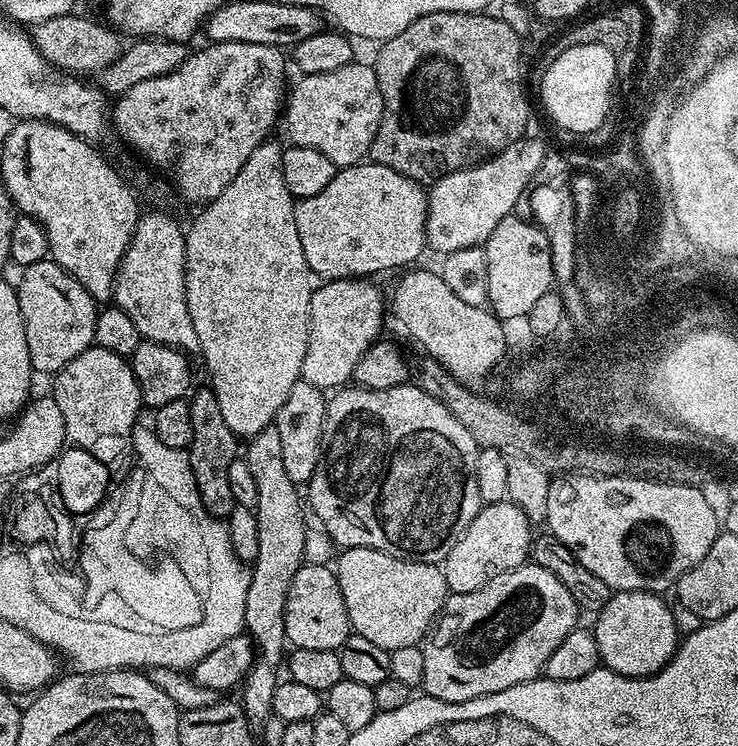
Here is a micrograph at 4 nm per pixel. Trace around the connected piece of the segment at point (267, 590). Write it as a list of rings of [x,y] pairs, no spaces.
[[[276,427],[258,430],[247,444],[248,449],[245,452],[243,449],[242,458],[246,466],[250,466],[250,474],[258,485],[258,502],[254,509],[258,522],[258,558],[250,564],[243,627],[251,636],[257,653],[248,677],[244,679],[244,693],[238,697],[238,703],[253,729],[260,730],[273,715],[274,690],[286,660],[286,598],[294,574],[298,574],[300,565],[306,560],[304,547],[309,525],[304,524],[306,508],[302,503],[301,489],[290,482],[286,465],[282,463],[282,441]]]

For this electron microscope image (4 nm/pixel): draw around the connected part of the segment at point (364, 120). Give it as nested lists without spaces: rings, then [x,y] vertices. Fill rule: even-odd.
[[[353,62],[327,74],[301,75],[286,96],[288,136],[292,144],[326,154],[337,169],[359,164],[372,151],[374,134],[384,117],[384,99],[371,63]]]

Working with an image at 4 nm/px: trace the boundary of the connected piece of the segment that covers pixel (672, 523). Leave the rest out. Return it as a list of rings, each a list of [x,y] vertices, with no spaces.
[[[556,474],[550,479],[550,495],[546,498],[546,527],[558,542],[565,544],[574,558],[590,574],[602,578],[613,593],[655,592],[675,589],[676,584],[702,558],[714,538],[722,531],[722,520],[712,504],[691,484],[666,484],[636,476],[601,476],[587,474]]]

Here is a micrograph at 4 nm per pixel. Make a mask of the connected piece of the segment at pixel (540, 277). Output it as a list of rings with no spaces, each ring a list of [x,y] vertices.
[[[514,214],[502,218],[493,233],[482,245],[486,254],[486,278],[488,279],[488,304],[501,321],[527,317],[528,312],[542,294],[553,291],[554,279],[551,262],[551,246],[543,229],[532,220],[523,220]]]

